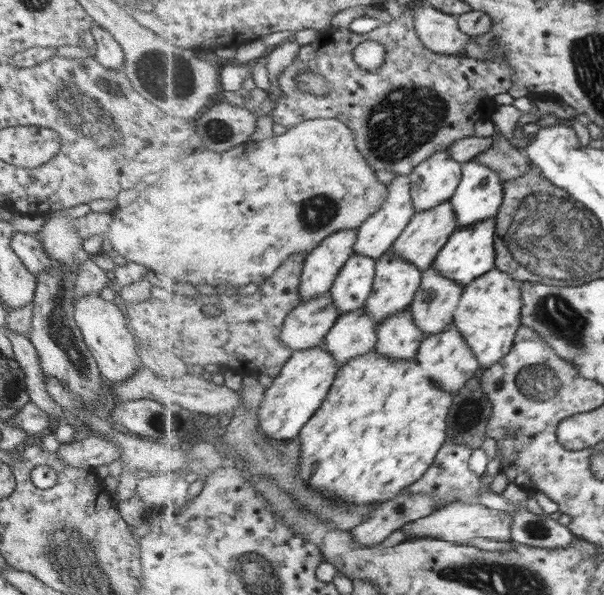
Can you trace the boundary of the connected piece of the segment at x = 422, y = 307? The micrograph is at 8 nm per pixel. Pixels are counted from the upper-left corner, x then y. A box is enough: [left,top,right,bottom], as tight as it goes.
[410,267,464,336]

